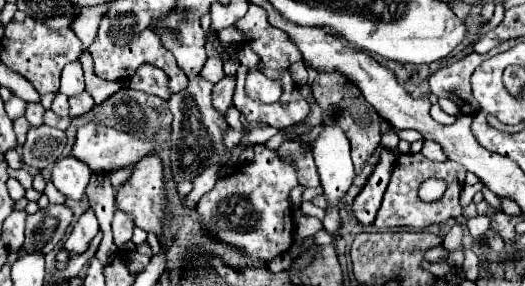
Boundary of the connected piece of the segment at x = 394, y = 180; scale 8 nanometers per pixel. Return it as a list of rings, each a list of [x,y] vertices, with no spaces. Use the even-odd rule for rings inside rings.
[[[407,153],[407,155],[399,155],[397,159],[397,165],[391,173],[391,181],[387,185],[387,191],[385,191],[385,197],[383,197],[383,203],[381,203],[381,209],[377,213],[377,219],[375,219],[375,227],[383,229],[383,227],[413,227],[413,229],[425,229],[433,223],[443,223],[443,221],[449,221],[449,219],[457,219],[461,215],[461,205],[459,205],[459,193],[465,185],[465,167],[461,167],[459,163],[453,163],[453,161],[429,161],[425,159],[421,153]],[[431,177],[437,177],[437,179],[443,179],[447,183],[447,189],[445,189],[445,195],[437,201],[421,201],[419,199],[419,185]]]

